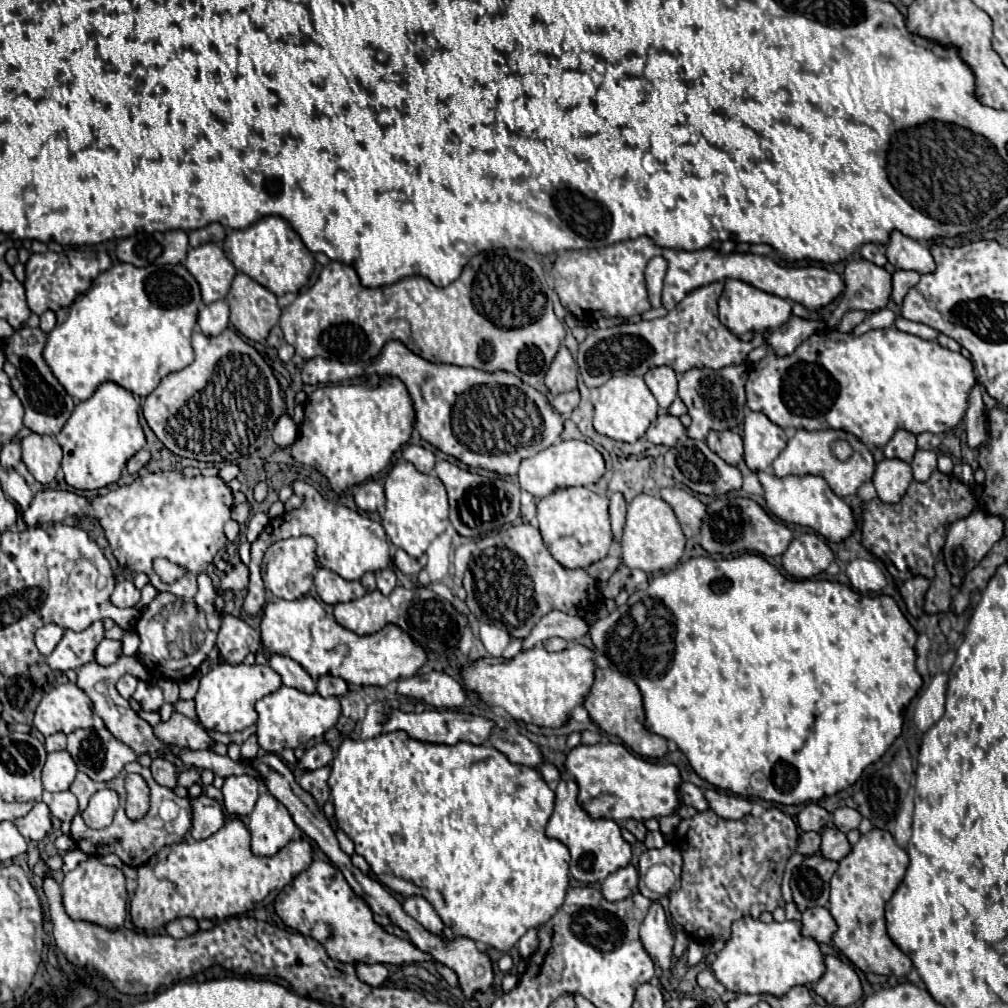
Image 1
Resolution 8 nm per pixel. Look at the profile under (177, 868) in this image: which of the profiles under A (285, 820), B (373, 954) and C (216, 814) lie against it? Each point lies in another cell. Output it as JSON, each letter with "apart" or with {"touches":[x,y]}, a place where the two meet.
{"A":{"touches":[262,855]},"B":{"touches":[294,877]},"C":{"touches":[210,835]}}

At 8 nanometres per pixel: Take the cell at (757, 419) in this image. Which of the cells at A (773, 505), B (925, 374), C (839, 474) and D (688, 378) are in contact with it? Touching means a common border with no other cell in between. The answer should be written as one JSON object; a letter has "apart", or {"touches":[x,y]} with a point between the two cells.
{"A":{"touches":[762,470]},"B":{"touches":[768,418]},"C":{"touches":[779,452]},"D":{"touches":[743,420]}}

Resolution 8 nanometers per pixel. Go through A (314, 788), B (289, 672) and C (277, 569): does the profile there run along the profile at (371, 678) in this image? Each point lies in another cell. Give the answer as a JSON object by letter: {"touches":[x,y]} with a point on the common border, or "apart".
{"A":"apart","B":{"touches":[296,662]},"C":{"touches":[291,599]}}

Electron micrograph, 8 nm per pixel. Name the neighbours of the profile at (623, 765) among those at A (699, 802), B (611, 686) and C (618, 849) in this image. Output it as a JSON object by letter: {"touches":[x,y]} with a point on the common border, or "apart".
{"A":{"touches":[679,794]},"B":{"touches":[635,753]},"C":{"touches":[584,808]}}

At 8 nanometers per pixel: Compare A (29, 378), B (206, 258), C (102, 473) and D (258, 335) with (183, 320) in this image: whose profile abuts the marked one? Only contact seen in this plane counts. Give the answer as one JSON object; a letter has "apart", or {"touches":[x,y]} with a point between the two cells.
{"A":{"touches":[52,371]},"B":{"touches":[196,281]},"C":{"touches":[112,382]},"D":"apart"}

